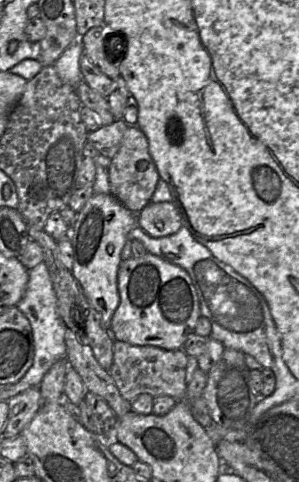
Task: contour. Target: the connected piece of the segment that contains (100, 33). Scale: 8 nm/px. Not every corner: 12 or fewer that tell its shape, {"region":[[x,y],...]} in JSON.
{"region":[[93,27],[81,37],[83,53],[112,80],[121,61],[107,59],[104,38],[113,30]]}

